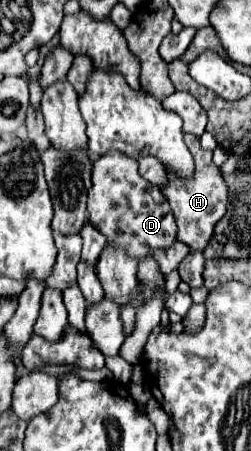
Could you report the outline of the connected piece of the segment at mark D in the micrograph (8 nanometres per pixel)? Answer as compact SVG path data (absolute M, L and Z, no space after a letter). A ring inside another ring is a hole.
M119 151L105 153L93 163L91 183L87 201L89 221L107 237L109 243L115 243L137 259L149 257L153 249L167 249L173 245L177 229L171 207L159 187L139 175L133 157L123 157Z

